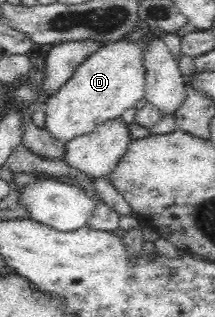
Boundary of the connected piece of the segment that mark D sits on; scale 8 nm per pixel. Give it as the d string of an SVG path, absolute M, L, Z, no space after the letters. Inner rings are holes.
M127 36L122 40L108 41L96 53L89 55L58 91L46 96L46 132L56 142L68 144L73 139L89 135L100 123L121 117L144 95L141 40L137 36Z

